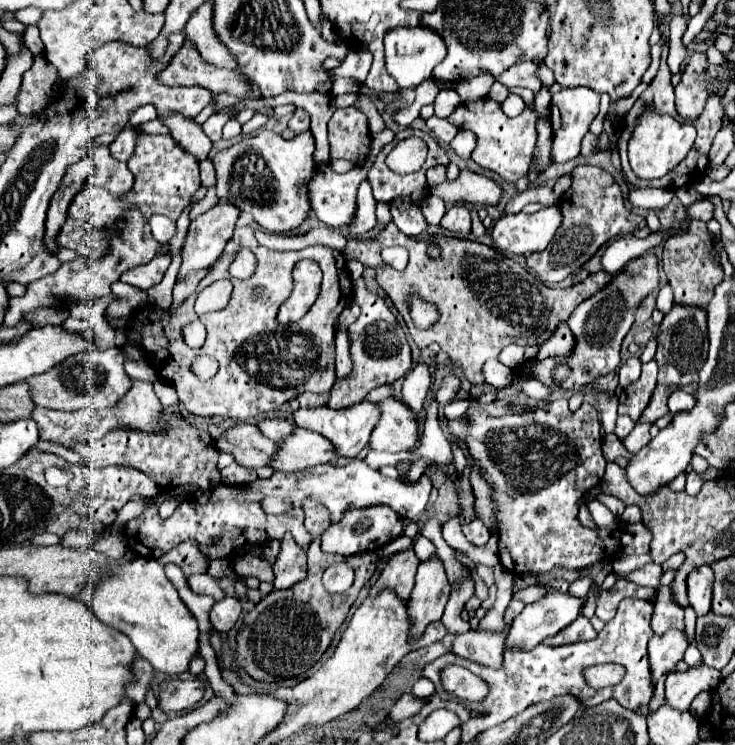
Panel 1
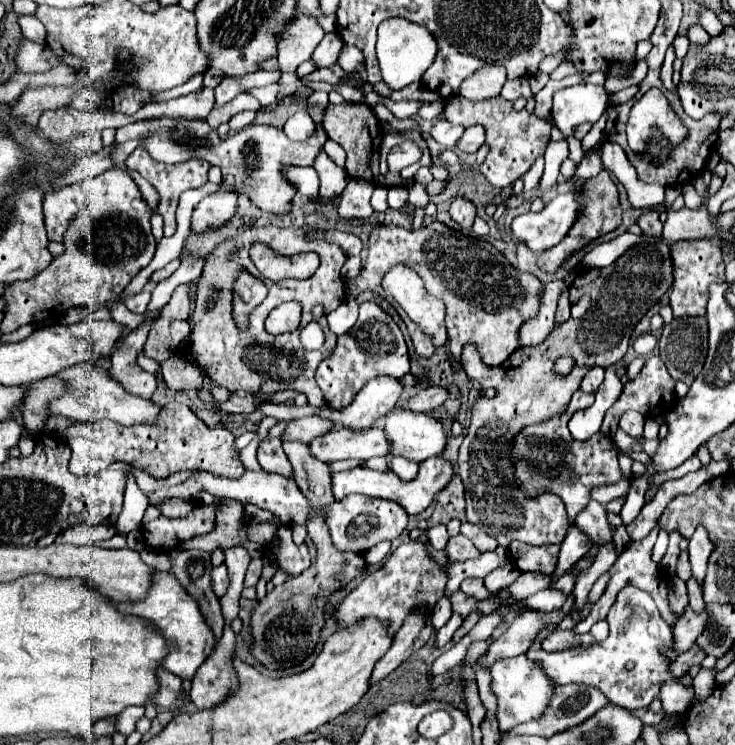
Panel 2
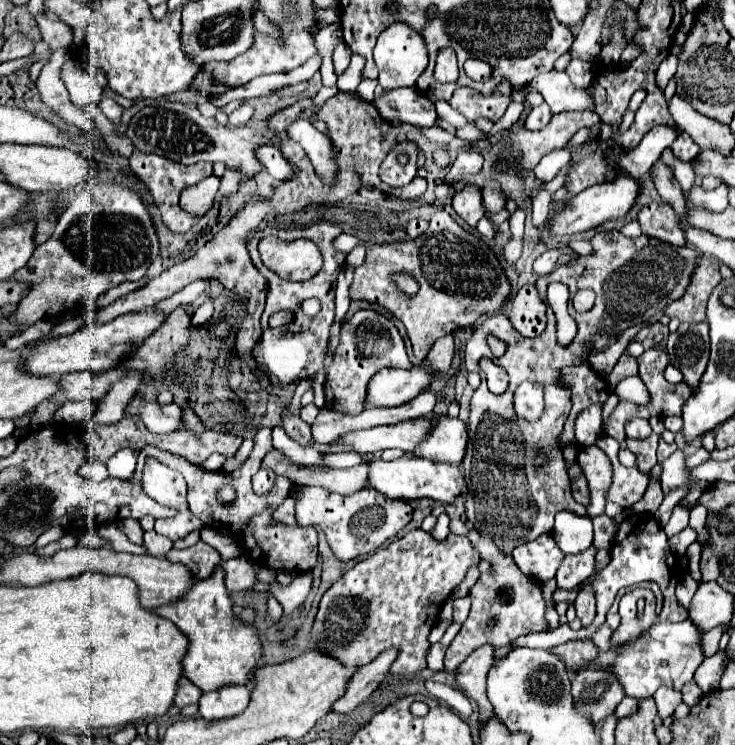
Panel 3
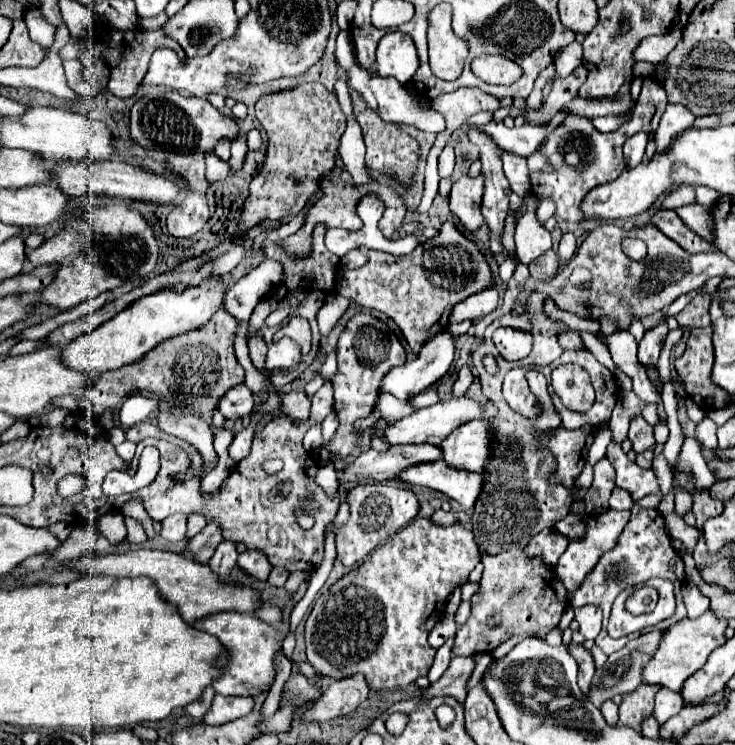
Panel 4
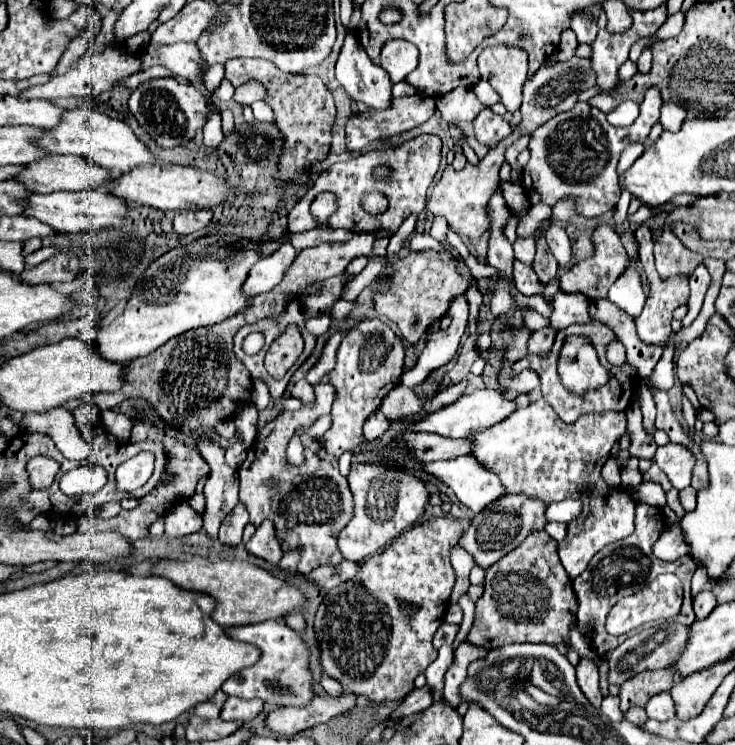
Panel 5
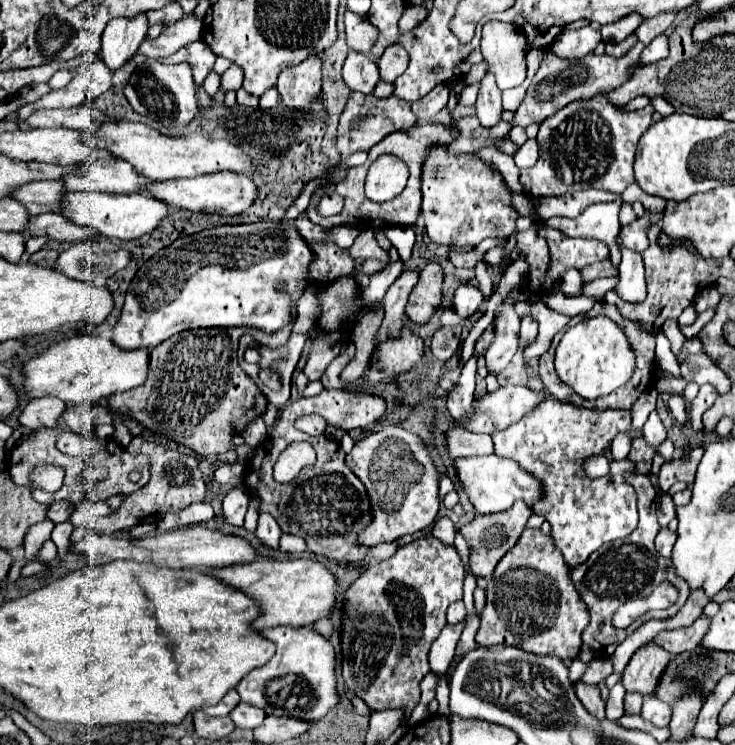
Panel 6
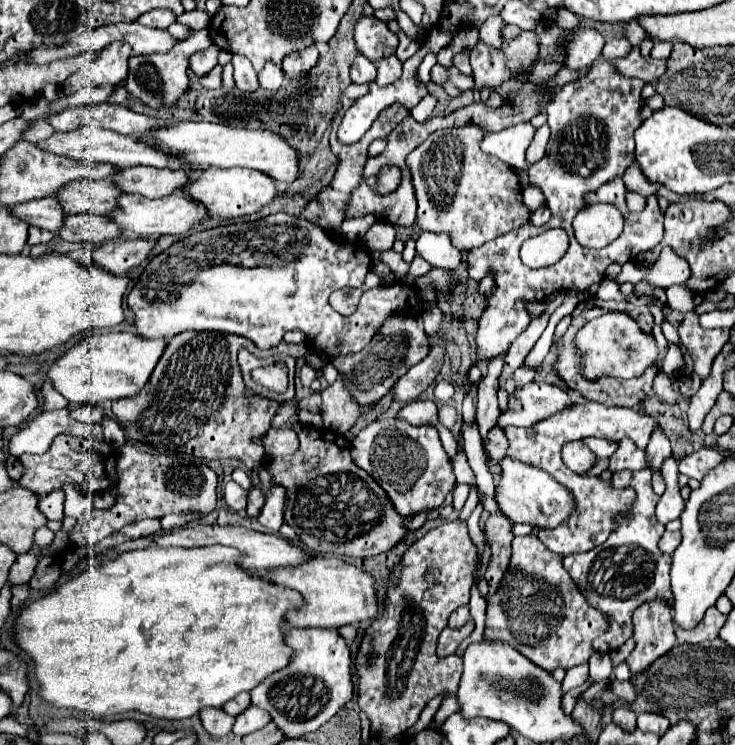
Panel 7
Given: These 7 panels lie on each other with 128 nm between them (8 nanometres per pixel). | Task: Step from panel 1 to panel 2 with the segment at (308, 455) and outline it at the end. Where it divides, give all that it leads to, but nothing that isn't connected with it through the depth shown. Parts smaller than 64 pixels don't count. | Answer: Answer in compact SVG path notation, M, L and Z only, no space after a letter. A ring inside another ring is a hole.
M378 426L360 432L352 428L338 428L320 436L320 440L312 440L310 450L312 456L316 456L322 462L344 460L344 458L368 460L374 456L390 456L392 444L386 432Z

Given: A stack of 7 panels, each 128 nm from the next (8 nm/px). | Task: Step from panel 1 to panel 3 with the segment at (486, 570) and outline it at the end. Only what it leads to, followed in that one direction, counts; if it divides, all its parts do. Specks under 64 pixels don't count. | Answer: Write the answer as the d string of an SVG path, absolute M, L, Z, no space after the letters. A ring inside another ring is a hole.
M416 528L406 532L402 538L390 542L386 548L376 550L366 560L350 568L338 582L334 582L322 596L318 614L314 618L310 638L318 652L336 658L340 664L354 668L372 662L378 654L388 648L398 652L388 674L390 676L412 676L426 668L426 654L430 648L428 634L440 616L440 608L452 590L466 578L468 568L478 566L480 554L472 548L466 536L448 534L446 540L436 540L430 532Z

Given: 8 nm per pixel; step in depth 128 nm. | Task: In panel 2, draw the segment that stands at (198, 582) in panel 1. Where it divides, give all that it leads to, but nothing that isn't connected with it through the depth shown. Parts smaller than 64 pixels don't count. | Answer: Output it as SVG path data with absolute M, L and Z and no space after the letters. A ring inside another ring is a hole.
M226 564L212 570L212 582L214 582L216 596L222 598L226 594L226 590L228 590L228 568L226 568Z

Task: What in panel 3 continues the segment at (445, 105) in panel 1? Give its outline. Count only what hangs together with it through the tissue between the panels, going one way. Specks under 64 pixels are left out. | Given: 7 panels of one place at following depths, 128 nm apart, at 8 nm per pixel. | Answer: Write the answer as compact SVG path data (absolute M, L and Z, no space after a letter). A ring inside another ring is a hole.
M414 86L384 90L372 100L372 104L380 112L380 116L384 116L384 120L392 122L394 118L398 118L400 122L412 124L420 130L436 126L438 120L434 104Z

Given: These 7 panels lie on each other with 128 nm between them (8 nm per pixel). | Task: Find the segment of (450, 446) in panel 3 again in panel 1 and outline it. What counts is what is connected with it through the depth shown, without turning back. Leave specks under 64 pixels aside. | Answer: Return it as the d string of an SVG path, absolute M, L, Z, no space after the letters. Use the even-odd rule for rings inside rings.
M396 398L380 402L382 418L372 430L370 446L380 452L414 452L418 448L420 432L416 414Z

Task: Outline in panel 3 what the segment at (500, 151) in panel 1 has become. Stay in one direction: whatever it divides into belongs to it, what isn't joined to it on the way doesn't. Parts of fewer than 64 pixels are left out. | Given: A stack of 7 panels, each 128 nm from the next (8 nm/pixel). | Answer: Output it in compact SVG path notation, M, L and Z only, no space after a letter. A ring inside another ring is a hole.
M456 88L454 96L448 100L450 106L454 110L458 110L462 116L466 116L470 122L474 122L476 118L490 118L490 120L498 120L503 116L509 103L510 97L503 94L494 94L492 96L484 96L474 88ZM594 110L554 114L548 126L540 132L530 132L524 126L514 132L508 130L508 146L502 156L510 162L520 156L520 166L524 170L532 170L544 154L564 148L580 128L594 124L600 124L600 116Z

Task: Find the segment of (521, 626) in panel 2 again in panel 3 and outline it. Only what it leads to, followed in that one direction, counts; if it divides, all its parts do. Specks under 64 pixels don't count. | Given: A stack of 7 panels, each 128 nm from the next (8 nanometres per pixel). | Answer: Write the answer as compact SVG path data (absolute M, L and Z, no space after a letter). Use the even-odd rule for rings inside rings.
M482 646L474 650L454 672L454 682L460 692L464 692L472 702L478 704L479 724L484 724L492 714L493 706L486 693L486 674L492 666L492 654L494 648Z

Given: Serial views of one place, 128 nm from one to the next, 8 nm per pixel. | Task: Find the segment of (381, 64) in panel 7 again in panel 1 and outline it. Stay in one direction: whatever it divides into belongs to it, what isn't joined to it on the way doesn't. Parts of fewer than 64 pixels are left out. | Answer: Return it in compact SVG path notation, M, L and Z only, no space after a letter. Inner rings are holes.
M394 28L388 30L384 36L384 48L386 48L386 70L396 80L400 90L414 88L428 80L432 76L432 68L440 64L446 56L444 40L440 40L438 32L432 32L430 28Z

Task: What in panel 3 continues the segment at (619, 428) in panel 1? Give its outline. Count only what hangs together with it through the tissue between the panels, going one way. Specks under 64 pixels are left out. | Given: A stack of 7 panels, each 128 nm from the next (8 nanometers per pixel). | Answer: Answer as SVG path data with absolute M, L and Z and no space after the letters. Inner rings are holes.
M636 418L632 422L626 424L626 438L638 438L638 440L644 440L652 434L652 428L648 424L648 420L642 420L642 418Z

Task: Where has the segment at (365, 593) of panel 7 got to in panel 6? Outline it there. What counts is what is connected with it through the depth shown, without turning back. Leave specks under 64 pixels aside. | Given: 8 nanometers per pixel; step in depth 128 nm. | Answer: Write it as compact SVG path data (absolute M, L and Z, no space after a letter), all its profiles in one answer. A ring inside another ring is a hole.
M294 558L294 560L258 560L256 564L238 564L224 570L212 572L212 576L240 588L246 594L252 594L262 606L262 616L256 620L254 628L266 630L272 626L312 626L314 622L332 616L336 608L338 582L336 576L318 560Z

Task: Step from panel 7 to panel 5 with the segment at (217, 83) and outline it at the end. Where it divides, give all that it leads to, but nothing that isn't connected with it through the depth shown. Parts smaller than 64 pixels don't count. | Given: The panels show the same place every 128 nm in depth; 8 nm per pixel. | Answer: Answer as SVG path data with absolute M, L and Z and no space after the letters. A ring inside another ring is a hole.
M228 60L226 78L238 88L240 84L256 78L268 88L266 100L274 110L274 120L284 134L286 148L280 156L280 178L292 182L306 182L302 170L312 166L312 162L322 160L330 148L330 132L336 116L334 100L324 82L316 74L284 74L266 60Z

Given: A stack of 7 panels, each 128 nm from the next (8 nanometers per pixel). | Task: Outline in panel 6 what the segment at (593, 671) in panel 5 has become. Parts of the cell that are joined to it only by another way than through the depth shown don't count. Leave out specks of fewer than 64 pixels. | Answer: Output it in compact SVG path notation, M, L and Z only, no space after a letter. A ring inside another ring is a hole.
M576 682L576 696L578 700L582 702L582 706L596 718L596 720L604 720L606 714L604 714L604 702L600 698L600 690L598 686L588 686L588 684L582 684L582 682Z

